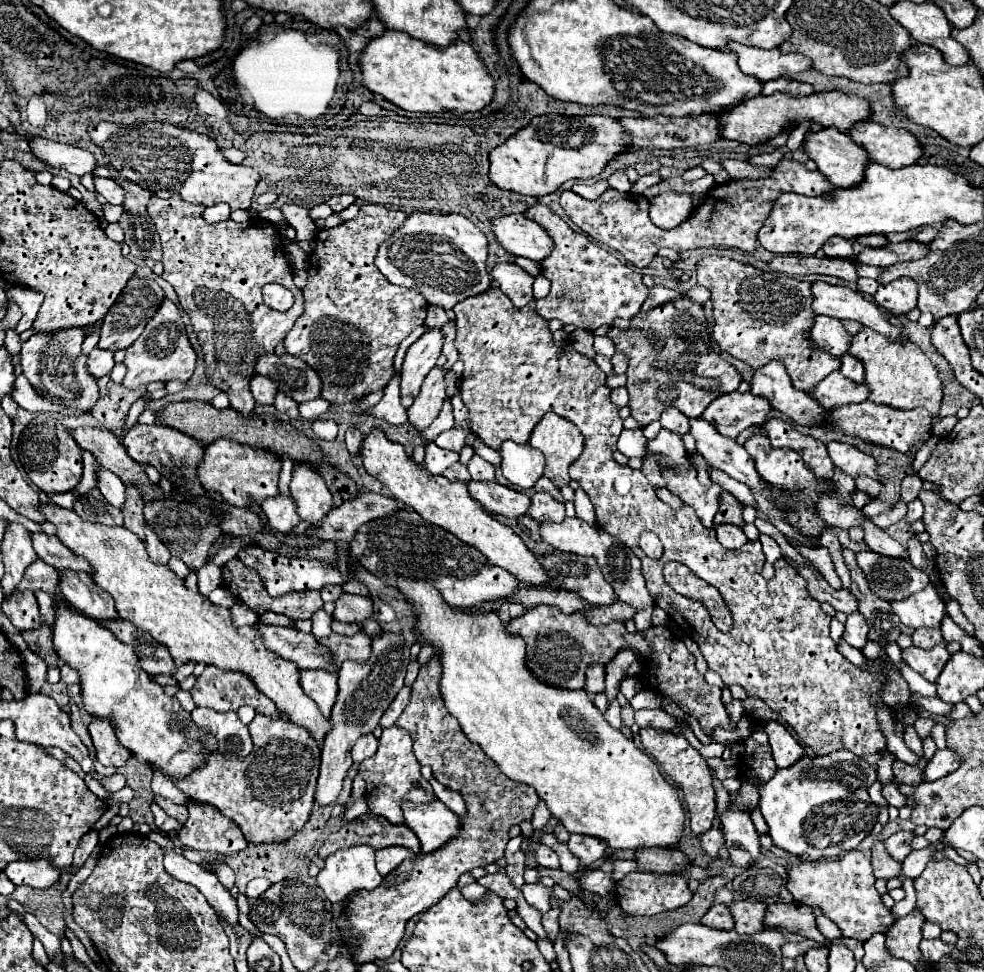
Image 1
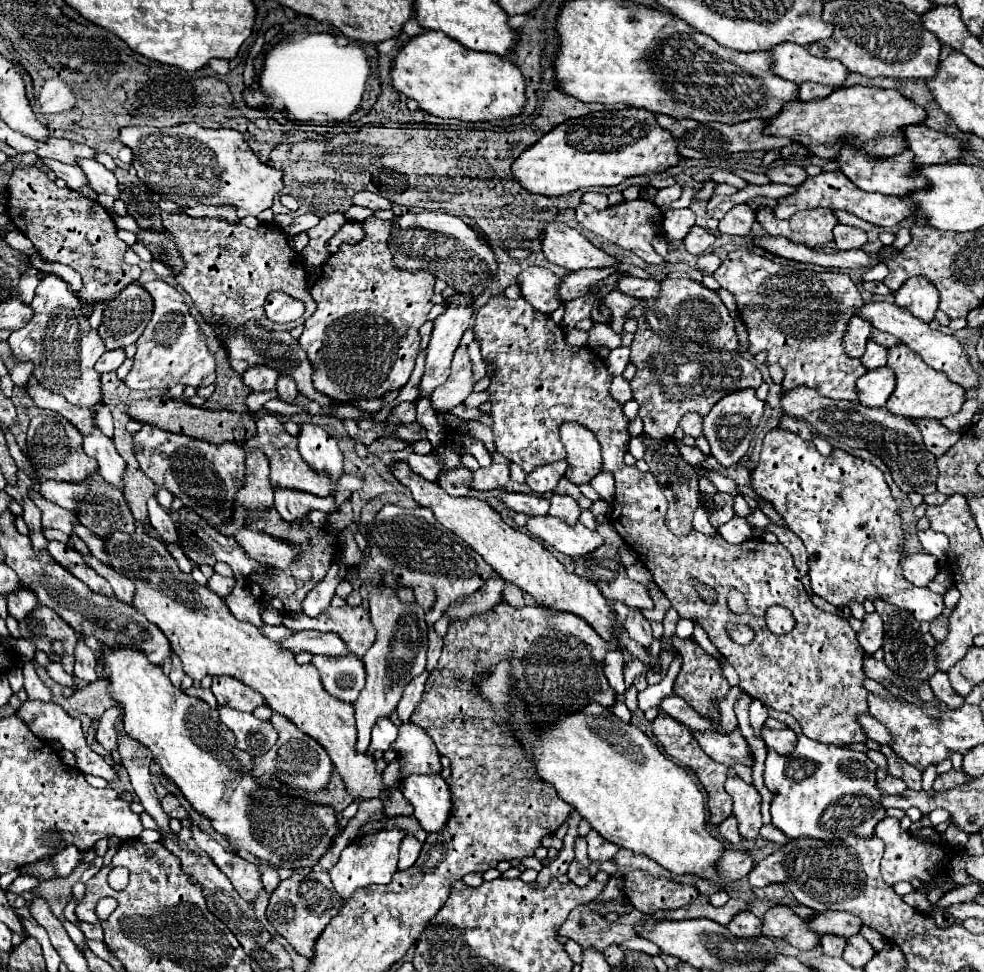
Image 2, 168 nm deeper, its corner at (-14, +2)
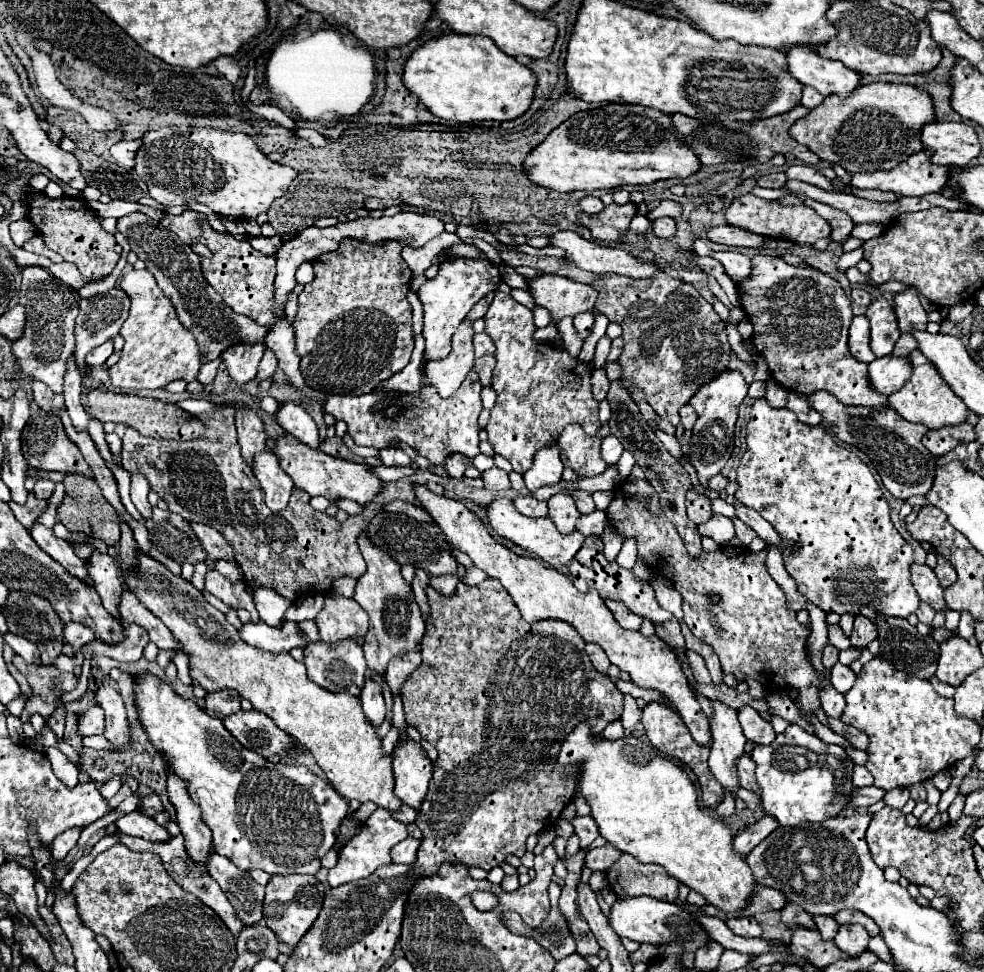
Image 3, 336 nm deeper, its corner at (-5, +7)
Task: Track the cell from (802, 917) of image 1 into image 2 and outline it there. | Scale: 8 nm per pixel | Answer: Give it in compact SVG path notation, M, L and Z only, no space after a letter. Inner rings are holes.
M831 911L831 913L817 913L811 921L807 921L807 925L811 925L811 929L815 929L815 933L819 935L833 933L833 935L851 937L859 933L859 929L863 927L863 921L843 911Z

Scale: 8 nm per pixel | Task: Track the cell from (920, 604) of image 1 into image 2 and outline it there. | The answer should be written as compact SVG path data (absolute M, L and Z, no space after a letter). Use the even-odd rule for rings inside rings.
M775 427L771 429L761 445L761 457L751 473L753 491L769 501L775 511L783 517L785 527L791 529L809 551L809 581L815 595L823 597L835 607L849 607L851 601L863 603L865 599L883 599L895 607L909 611L917 621L933 621L943 611L943 597L927 587L911 585L899 567L903 559L903 529L897 511L897 503L885 483L883 473L861 457L855 457L843 449L833 449L829 457L821 455L811 441L799 435Z

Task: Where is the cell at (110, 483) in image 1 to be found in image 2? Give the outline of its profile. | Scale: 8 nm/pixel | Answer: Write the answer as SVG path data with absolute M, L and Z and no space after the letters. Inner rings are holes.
M97 425L93 433L83 435L83 451L99 463L99 473L105 481L109 481L111 485L123 487L125 461L119 457L113 441L105 437Z

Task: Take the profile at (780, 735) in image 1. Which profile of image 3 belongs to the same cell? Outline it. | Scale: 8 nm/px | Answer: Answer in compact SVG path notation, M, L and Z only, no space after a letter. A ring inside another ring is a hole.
M740 708L738 710L738 720L744 730L744 736L752 740L754 744L772 744L776 738L776 732L768 720L764 720L754 708Z

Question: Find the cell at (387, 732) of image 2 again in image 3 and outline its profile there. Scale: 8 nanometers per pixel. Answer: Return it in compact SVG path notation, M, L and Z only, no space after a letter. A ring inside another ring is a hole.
M368 680L358 698L362 702L362 710L364 710L366 718L370 720L370 724L374 728L380 728L380 724L384 722L384 698L382 698L380 686L376 682Z

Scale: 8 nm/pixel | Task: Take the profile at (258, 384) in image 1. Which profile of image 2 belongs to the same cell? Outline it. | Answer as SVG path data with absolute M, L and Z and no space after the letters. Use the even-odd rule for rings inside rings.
M255 365L251 369L247 369L241 375L241 381L245 387L249 387L251 391L275 391L275 381L277 381L275 369L265 367L265 365Z

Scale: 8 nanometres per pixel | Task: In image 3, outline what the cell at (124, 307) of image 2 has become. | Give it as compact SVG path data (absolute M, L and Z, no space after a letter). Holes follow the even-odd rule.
M118 286L98 294L88 300L80 300L80 314L76 318L76 360L82 362L84 356L114 336L130 312L130 298Z

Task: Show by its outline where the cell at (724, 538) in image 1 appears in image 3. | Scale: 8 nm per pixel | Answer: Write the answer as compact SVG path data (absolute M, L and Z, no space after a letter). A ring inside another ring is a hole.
M714 514L706 524L698 526L698 532L702 536L710 536L712 540L716 540L720 546L728 544L730 540L734 540L734 524L730 518L722 516L722 514Z

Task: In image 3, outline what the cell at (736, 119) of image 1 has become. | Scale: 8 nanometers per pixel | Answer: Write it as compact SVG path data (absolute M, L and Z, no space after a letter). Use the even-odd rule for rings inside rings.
M878 82L858 86L846 98L826 96L818 108L792 124L790 136L808 146L818 158L828 160L830 164L836 162L844 170L874 172L890 170L910 154L924 150L920 130L932 120L934 106L924 90L906 84Z

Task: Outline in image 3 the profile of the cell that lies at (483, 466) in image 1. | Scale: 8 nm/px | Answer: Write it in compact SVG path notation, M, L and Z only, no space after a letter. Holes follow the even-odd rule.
M490 468L486 472L482 472L480 476L484 480L484 488L486 490L496 490L496 492L502 492L502 490L508 490L510 488L510 480L508 480L508 474L500 468Z

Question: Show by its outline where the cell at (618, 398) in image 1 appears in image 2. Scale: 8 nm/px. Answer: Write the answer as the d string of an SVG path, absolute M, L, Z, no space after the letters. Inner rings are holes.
M619 375L619 377L613 377L613 383L611 383L611 397L617 401L617 403L627 403L629 399L633 399L631 395L631 387L629 383Z

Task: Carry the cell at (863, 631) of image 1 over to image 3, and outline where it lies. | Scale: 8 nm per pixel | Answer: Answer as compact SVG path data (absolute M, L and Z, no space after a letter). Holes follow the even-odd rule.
M854 616L854 630L850 634L850 642L854 648L866 648L872 640L876 640L876 626L866 616Z

